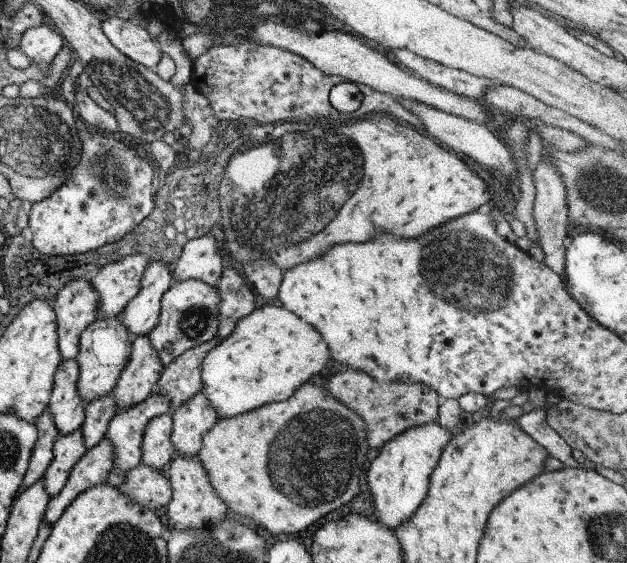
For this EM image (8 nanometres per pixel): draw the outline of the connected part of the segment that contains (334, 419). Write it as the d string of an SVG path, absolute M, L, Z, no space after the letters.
M305 382L303 386L299 386L295 390L295 394L291 394L291 398L287 398L283 402L272 402L246 413L217 419L215 424L203 435L199 452L193 457L203 465L212 489L229 509L228 511L251 518L253 522L257 522L257 526L265 528L269 534L275 536L275 534L295 534L295 532L305 530L307 526L311 526L313 522L317 522L325 514L329 514L331 510L337 510L339 506L347 504L359 492L359 474L363 472L363 468L367 464L367 452L369 452L365 440L366 426L363 419L356 412L349 410L347 406L343 406L343 403L339 404L331 394L327 394L327 390L323 386L313 386L313 384Z

